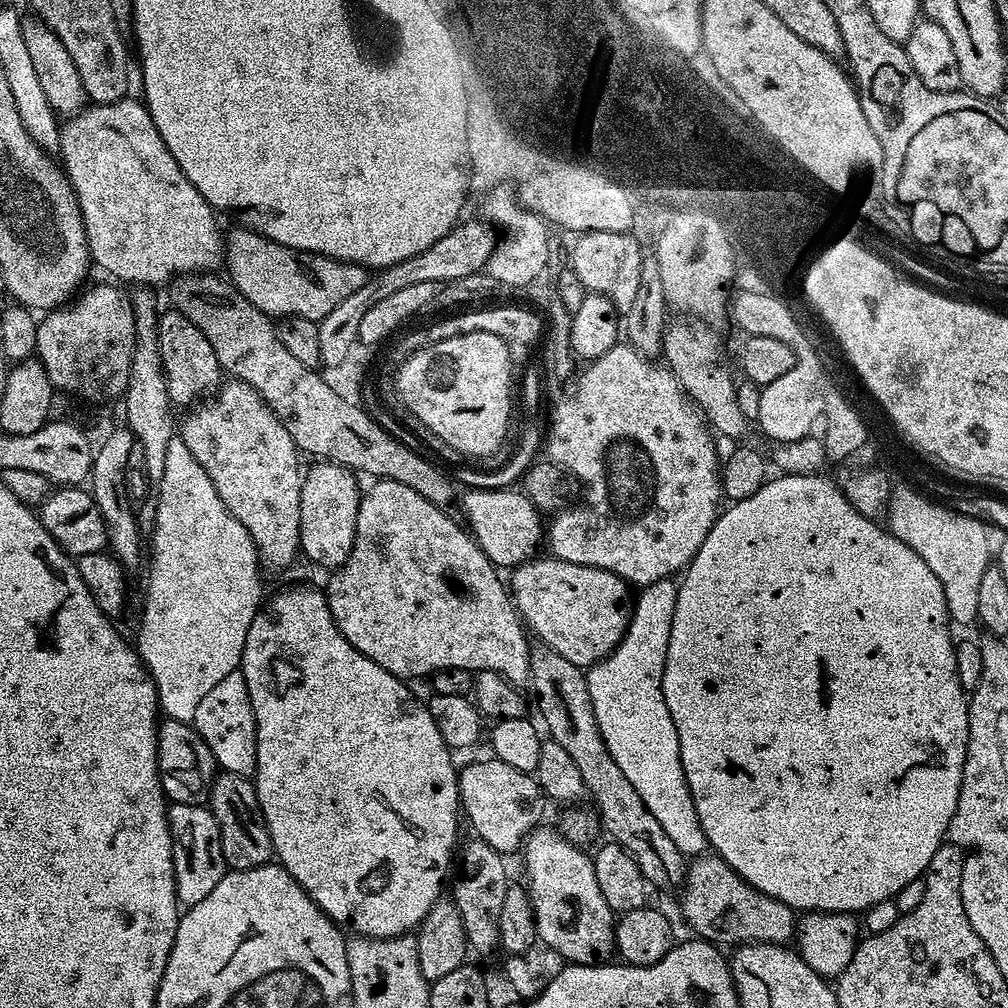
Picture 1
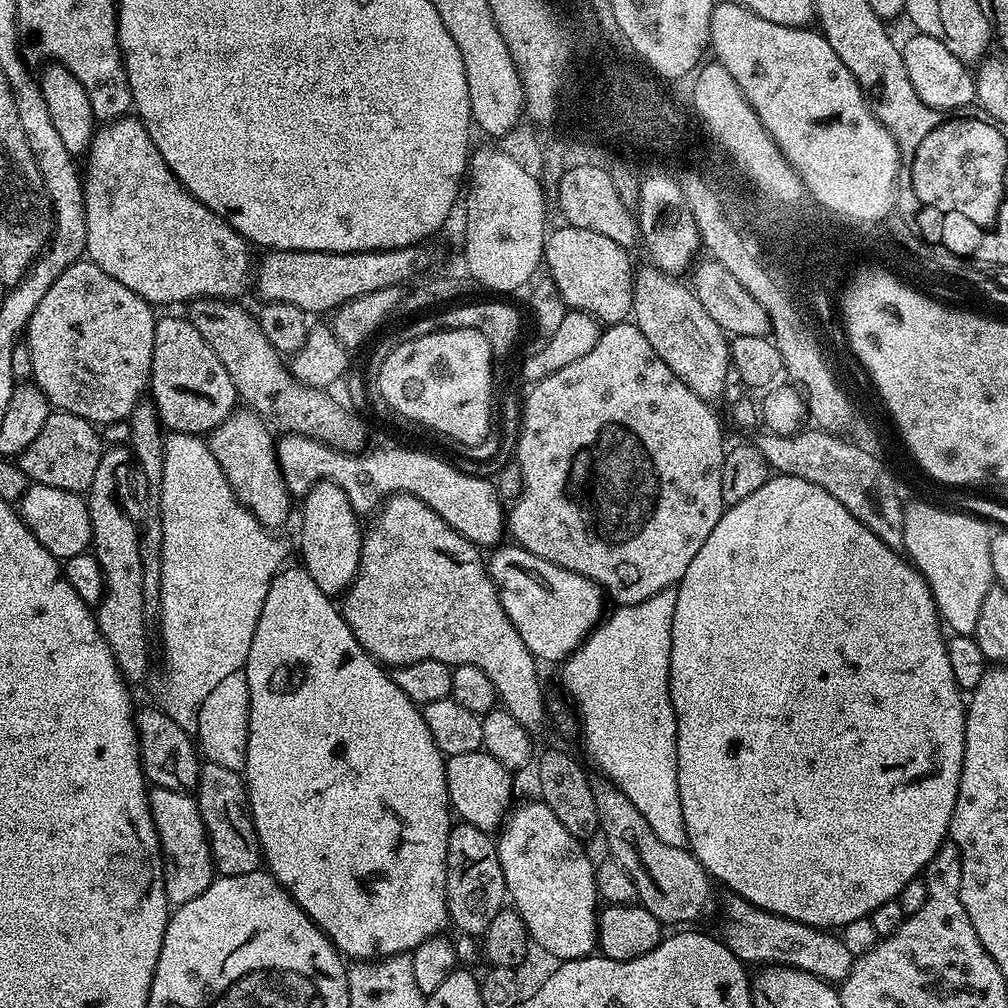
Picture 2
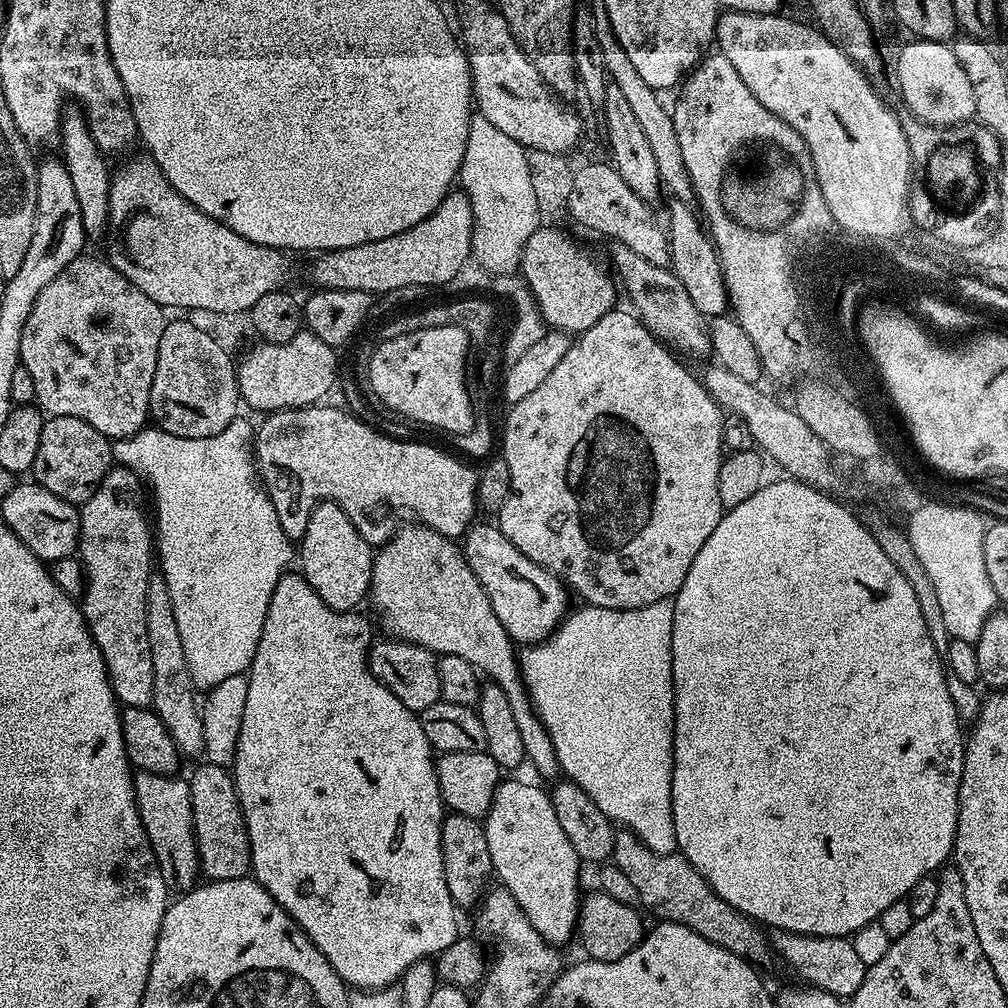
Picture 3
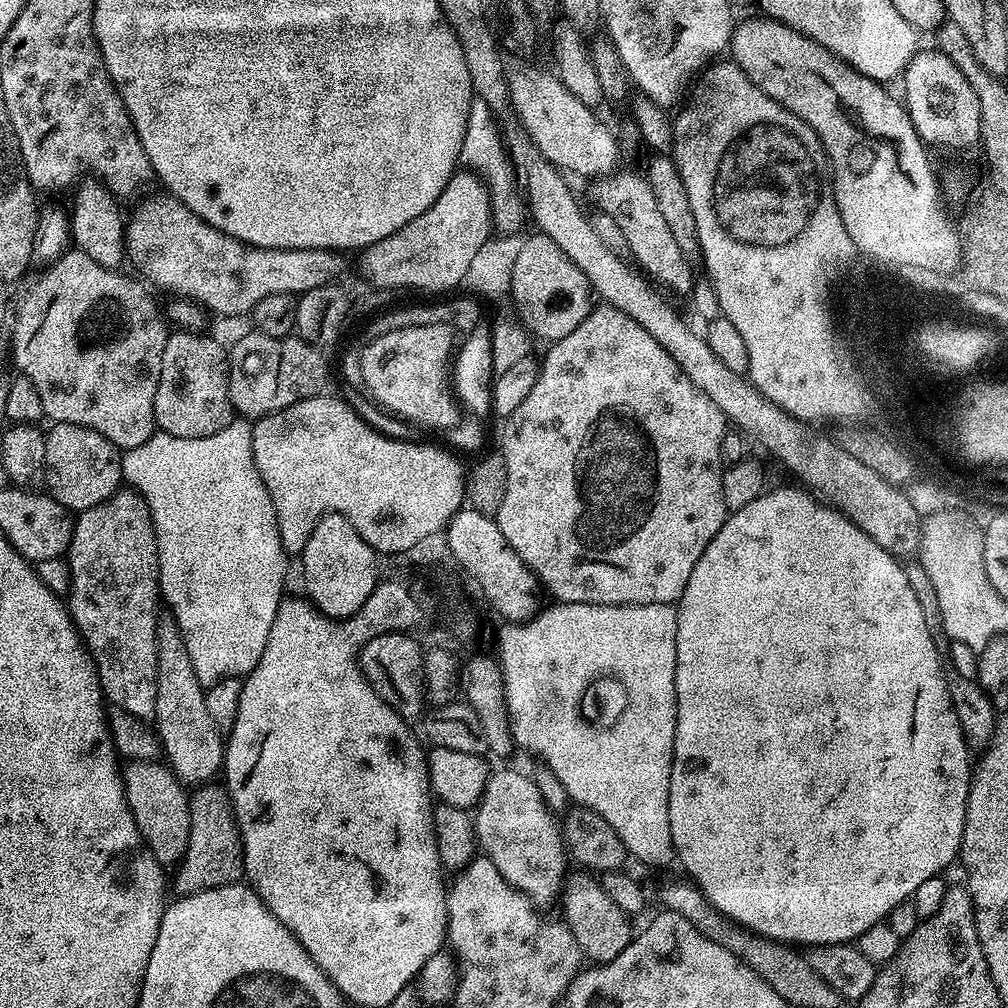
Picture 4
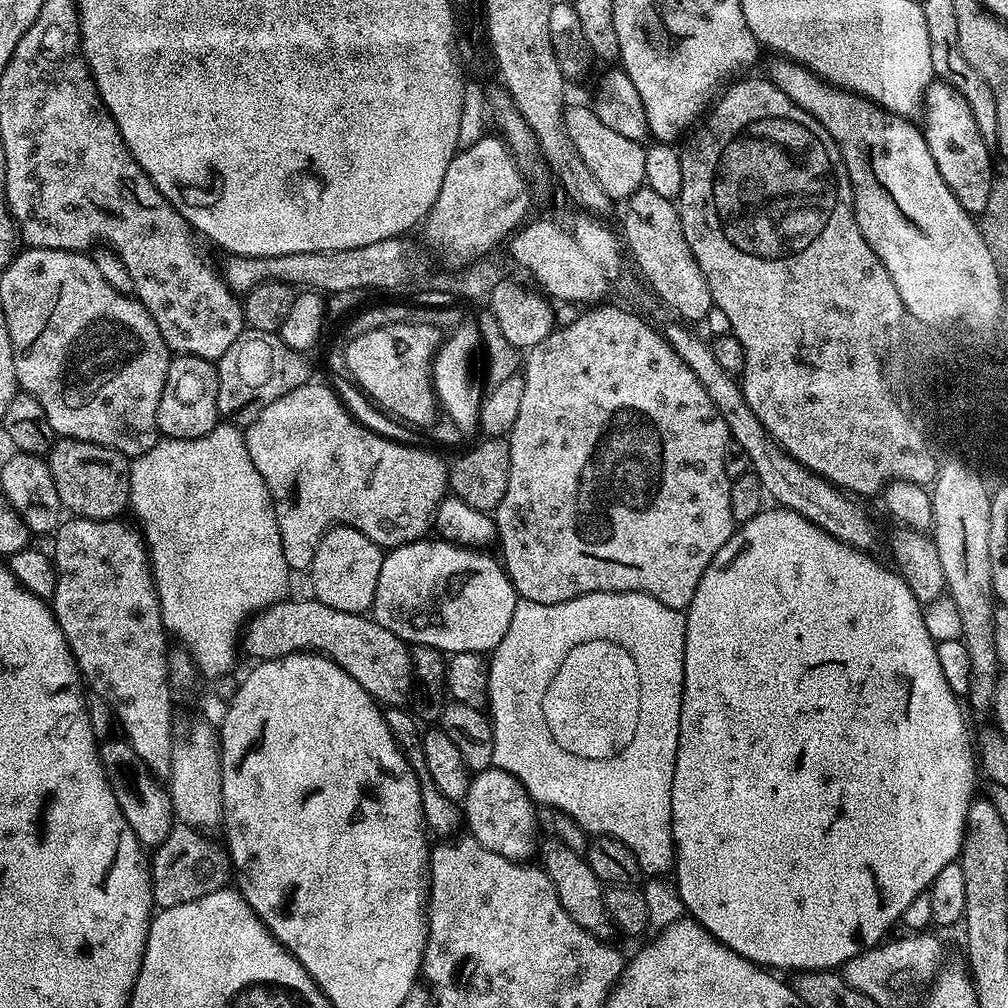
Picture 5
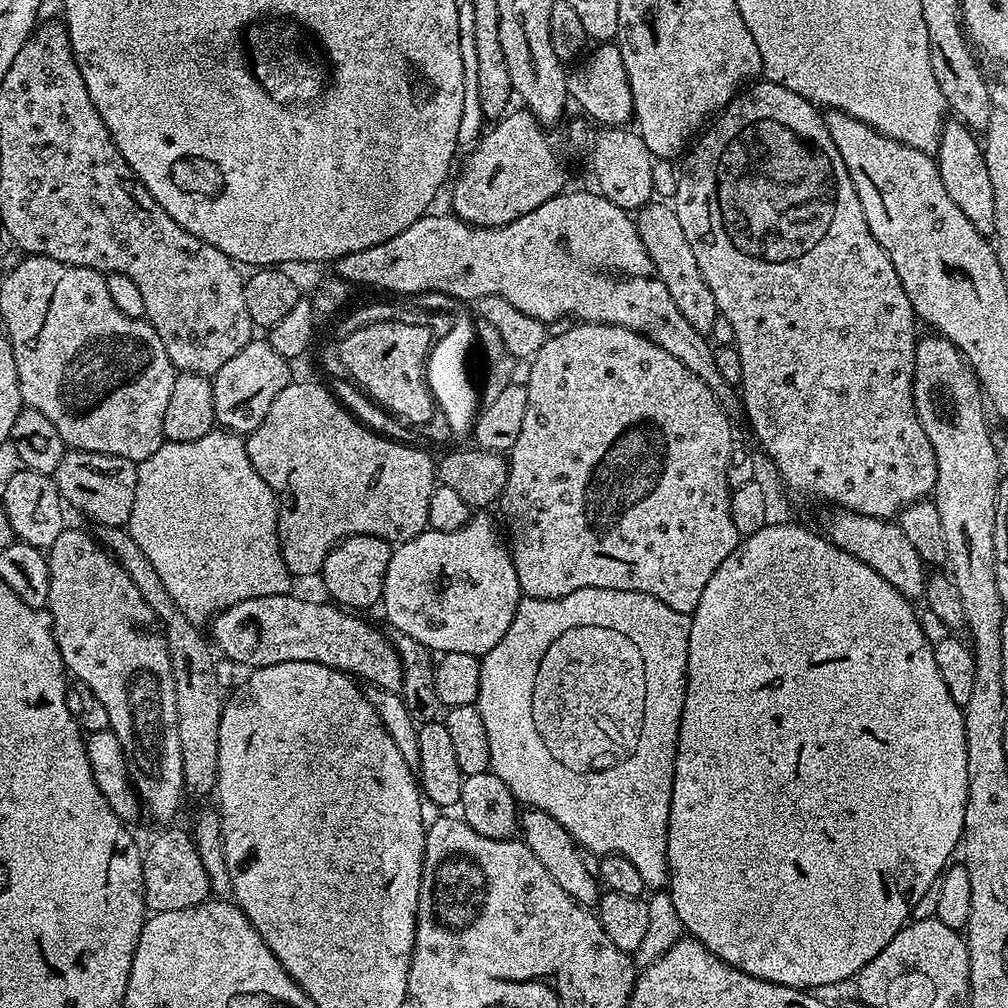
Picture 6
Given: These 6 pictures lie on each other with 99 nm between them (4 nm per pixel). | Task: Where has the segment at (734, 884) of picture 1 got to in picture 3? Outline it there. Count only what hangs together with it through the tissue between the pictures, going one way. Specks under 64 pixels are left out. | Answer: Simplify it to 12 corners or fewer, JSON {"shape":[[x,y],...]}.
{"shape":[[773,931],[770,948],[813,988],[851,998],[866,960],[851,939]]}

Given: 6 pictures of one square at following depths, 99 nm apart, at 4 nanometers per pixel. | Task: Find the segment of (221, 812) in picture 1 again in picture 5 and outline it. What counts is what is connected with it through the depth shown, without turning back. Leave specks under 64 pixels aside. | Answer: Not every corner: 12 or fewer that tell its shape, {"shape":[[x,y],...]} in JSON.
{"shape":[[173,827],[151,853],[157,909],[230,880],[230,857],[198,828]]}

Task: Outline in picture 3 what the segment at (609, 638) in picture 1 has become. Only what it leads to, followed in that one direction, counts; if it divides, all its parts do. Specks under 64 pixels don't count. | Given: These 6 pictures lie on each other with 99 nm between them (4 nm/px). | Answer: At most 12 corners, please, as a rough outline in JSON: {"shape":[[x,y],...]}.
{"shape":[[495,523],[462,537],[513,642],[559,628],[569,589]]}

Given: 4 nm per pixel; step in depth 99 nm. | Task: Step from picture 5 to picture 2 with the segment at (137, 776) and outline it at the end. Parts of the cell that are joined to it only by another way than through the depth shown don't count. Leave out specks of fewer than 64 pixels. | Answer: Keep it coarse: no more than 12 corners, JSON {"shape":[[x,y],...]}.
{"shape":[[153,787],[169,905],[214,879],[195,795]]}

